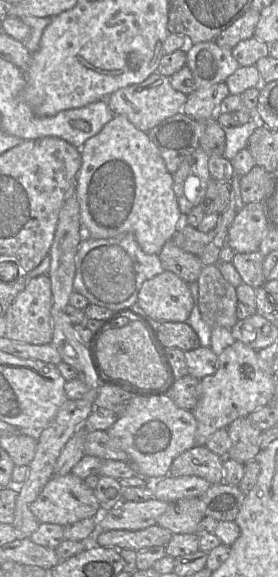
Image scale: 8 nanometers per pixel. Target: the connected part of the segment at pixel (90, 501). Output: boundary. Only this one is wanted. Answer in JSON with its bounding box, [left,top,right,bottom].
[30,473,101,525]

